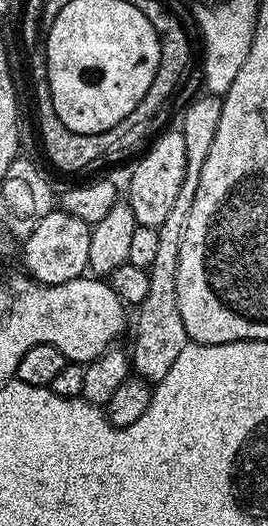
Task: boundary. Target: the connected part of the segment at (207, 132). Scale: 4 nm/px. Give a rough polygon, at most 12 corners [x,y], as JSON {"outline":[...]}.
{"outline":[[222,97],[186,109],[184,183],[158,226],[131,364],[151,385],[190,343],[176,299],[180,244]]}

